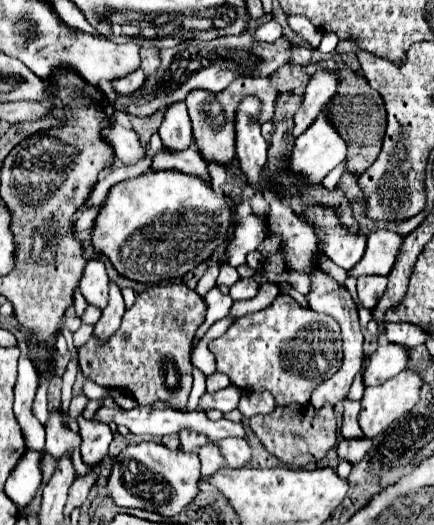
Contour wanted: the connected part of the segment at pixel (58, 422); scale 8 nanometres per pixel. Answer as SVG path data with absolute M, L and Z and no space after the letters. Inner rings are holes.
M56 408L46 422L46 446L52 452L54 458L63 455L63 449L74 449L72 458L78 474L88 472L89 468L82 462L80 454L81 437L76 432L72 432L66 422L64 422L64 412L62 408Z

